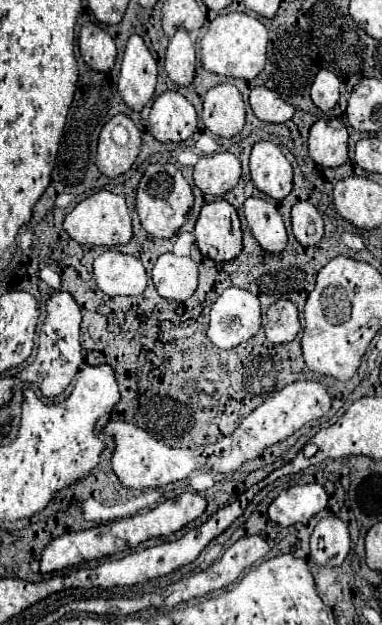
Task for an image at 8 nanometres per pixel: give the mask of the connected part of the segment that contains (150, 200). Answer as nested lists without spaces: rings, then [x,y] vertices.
[[[155,163],[149,165],[139,189],[137,189],[137,213],[145,231],[159,239],[173,237],[185,223],[187,213],[193,207],[193,191],[191,185],[185,181],[183,173],[171,163]]]

